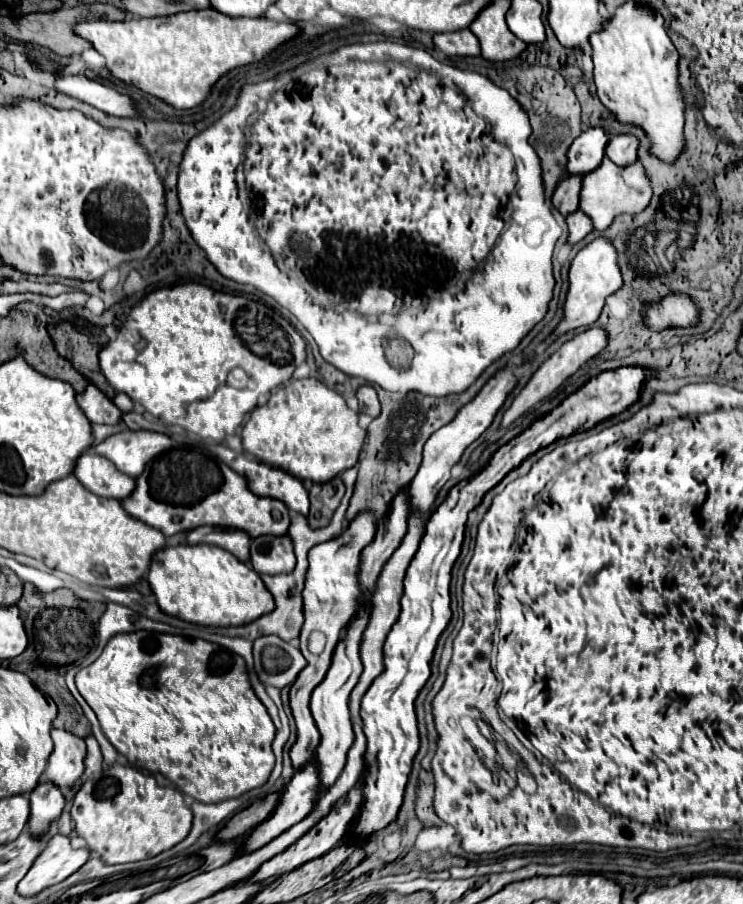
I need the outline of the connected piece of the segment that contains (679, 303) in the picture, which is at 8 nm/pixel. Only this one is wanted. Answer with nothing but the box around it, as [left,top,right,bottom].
[645,292,701,332]

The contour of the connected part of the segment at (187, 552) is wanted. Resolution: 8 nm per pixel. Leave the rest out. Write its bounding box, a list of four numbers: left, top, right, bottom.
[147,546,275,626]

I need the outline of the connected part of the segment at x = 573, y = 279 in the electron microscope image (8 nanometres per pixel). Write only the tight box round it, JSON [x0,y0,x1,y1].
[545,236,623,344]

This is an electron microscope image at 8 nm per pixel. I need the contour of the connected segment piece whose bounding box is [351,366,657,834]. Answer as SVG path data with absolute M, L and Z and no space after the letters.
M643 366L607 370L591 378L583 388L579 388L569 398L565 398L553 412L539 418L525 432L513 438L507 446L499 448L493 460L479 474L457 484L449 492L447 500L439 508L433 510L427 522L427 532L405 576L405 594L401 598L401 614L385 642L385 670L379 678L375 678L375 682L371 684L371 688L367 690L361 702L363 730L367 736L367 754L365 754L367 768L365 768L365 788L363 788L367 802L363 804L363 810L351 834L375 834L377 830L385 828L391 820L395 820L399 806L403 804L407 776L411 772L413 758L419 752L415 700L431 676L431 658L437 648L437 640L451 620L451 608L449 608L451 568L461 552L467 514L481 502L487 490L499 484L529 454L549 446L551 442L559 438L587 432L595 424L627 410L631 404L639 400L643 384L651 378L657 378L657 372Z

